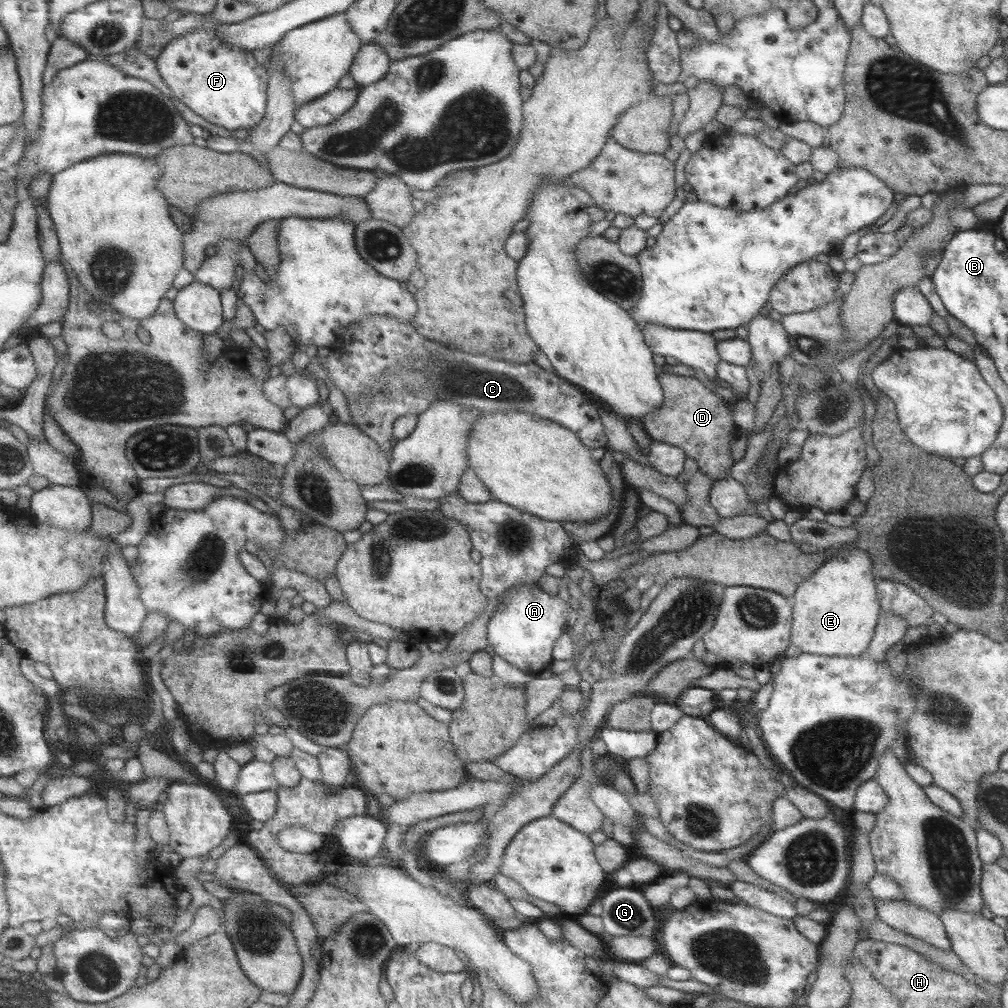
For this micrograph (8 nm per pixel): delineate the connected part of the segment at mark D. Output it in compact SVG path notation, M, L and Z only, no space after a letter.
M659 371L656 373L663 398L661 404L642 420L644 432L653 441L661 441L683 450L695 460L698 472L711 479L726 479L734 463L730 444L738 426L732 421L726 402L693 376L679 376Z

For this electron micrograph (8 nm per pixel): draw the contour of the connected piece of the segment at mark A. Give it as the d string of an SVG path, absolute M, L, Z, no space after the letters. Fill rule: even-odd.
M537 582L523 583L518 587L511 587L502 594L502 605L499 605L488 624L488 639L494 648L494 653L500 654L507 662L517 666L525 673L539 674L542 671L550 670L555 662L554 650L558 640L566 634L567 620L571 616L571 604L565 602L557 595L545 592Z

